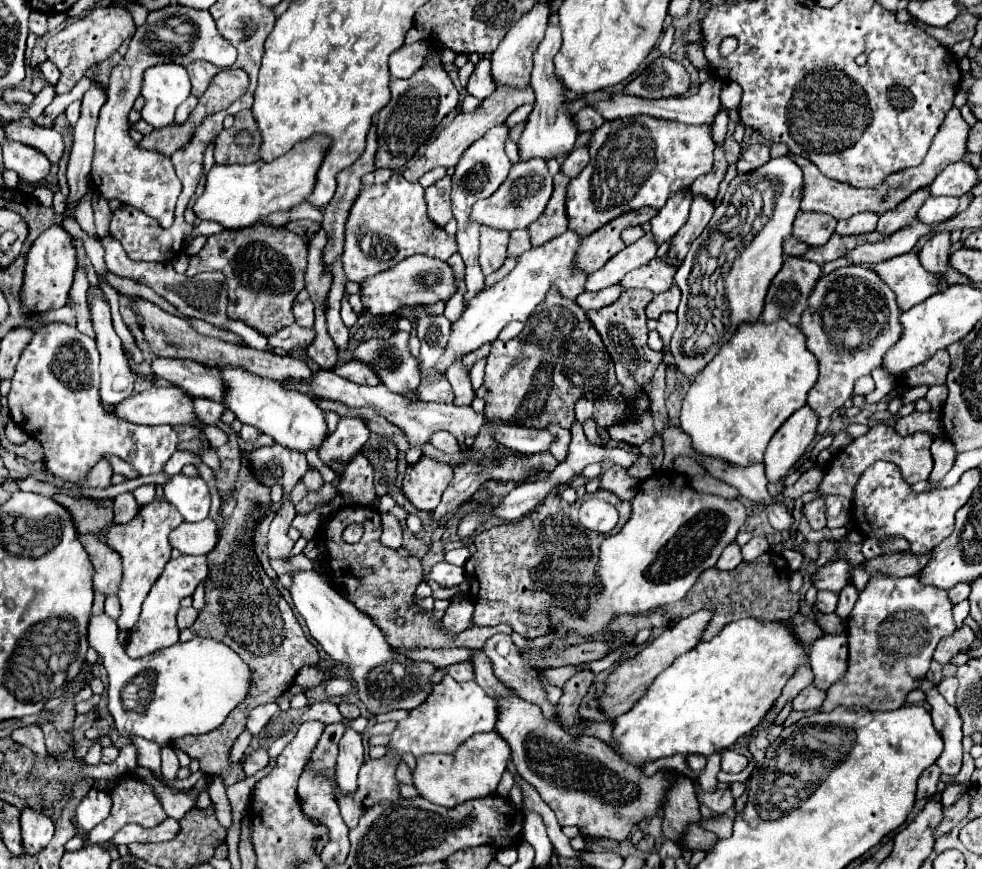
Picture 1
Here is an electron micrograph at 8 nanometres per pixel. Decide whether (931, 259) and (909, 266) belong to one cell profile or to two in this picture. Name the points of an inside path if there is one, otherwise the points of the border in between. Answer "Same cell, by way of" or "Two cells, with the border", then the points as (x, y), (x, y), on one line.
Two cells, with the border (918, 253), (922, 267), (925, 268), (926, 271), (932, 272), (934, 275), (940, 276), (940, 291)

